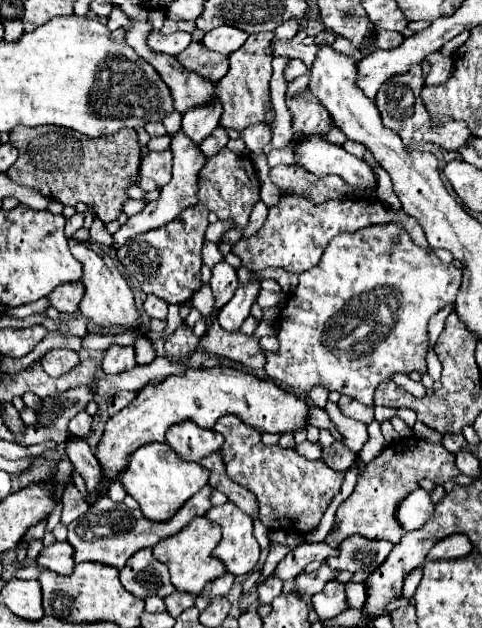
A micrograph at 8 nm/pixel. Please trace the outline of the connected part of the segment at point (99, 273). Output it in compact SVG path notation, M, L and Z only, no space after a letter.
M69 240L69 250L75 254L75 258L83 264L83 286L85 286L85 296L81 300L81 314L99 324L101 328L141 328L143 320L141 320L141 314L139 310L135 308L135 298L133 298L133 290L127 286L125 278L121 276L121 272L115 268L113 260L105 254L101 254L99 250L93 250L89 248L87 244L83 242L77 242L77 240Z

